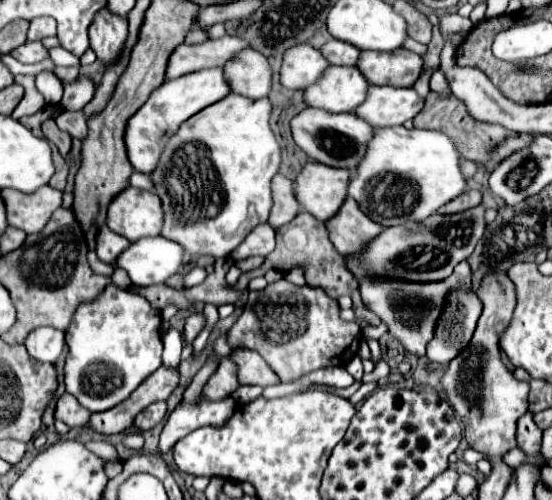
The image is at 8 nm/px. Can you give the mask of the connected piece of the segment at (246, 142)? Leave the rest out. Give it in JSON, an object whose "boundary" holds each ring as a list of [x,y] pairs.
{"boundary":[[[238,94],[232,98],[222,98],[188,118],[166,144],[152,180],[166,214],[162,236],[184,246],[184,264],[202,254],[210,254],[214,258],[230,256],[230,252],[244,242],[252,228],[268,222],[274,204],[270,186],[272,178],[280,170],[282,158],[280,144],[270,128],[270,114],[272,104],[268,98],[250,100]]]}

